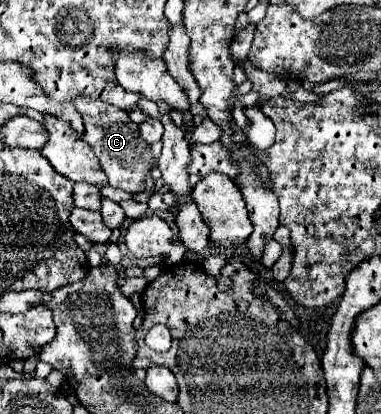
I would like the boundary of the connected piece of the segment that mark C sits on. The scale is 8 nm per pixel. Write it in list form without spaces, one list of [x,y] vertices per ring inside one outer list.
[[[75,98],[75,108],[81,112],[85,122],[85,134],[83,140],[93,148],[95,156],[99,158],[103,172],[109,178],[109,184],[113,188],[121,188],[131,194],[139,194],[145,190],[145,178],[155,168],[155,158],[151,154],[151,146],[147,146],[139,134],[139,128],[135,122],[131,122],[129,114],[125,110],[107,106],[99,100],[89,98]]]

